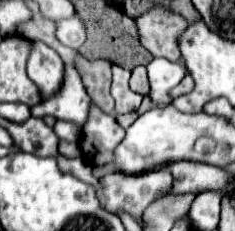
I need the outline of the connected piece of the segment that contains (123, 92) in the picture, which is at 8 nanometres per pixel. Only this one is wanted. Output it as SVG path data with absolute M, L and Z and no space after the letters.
M113 64L111 95L113 99L115 99L115 111L113 111L115 115L135 111L135 109L139 109L139 105L141 105L143 95L133 93L133 91L129 89L128 81L130 76L130 71Z

